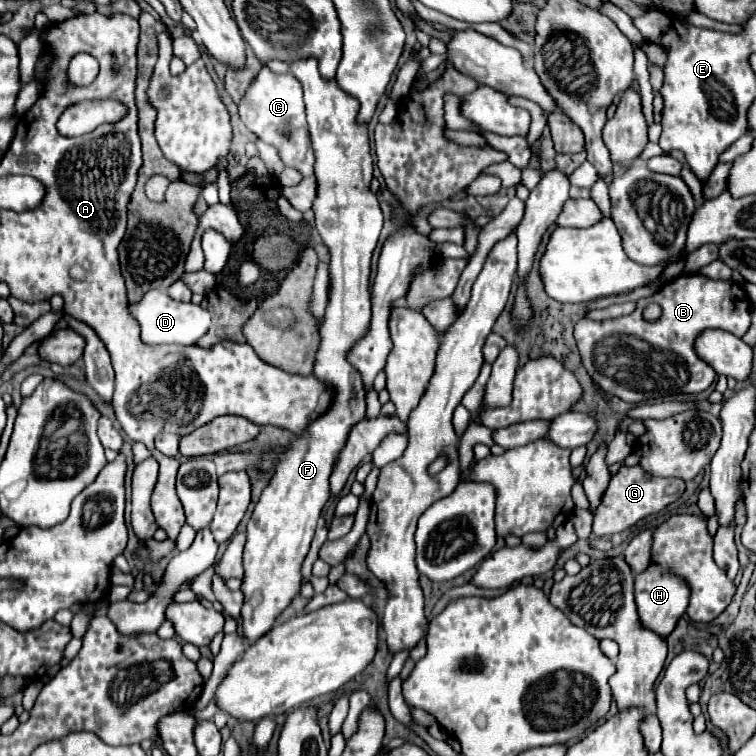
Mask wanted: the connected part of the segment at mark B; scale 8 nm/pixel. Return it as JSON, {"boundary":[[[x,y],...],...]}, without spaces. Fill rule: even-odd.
{"boundary":[[[683,273],[673,281],[667,281],[655,295],[639,299],[637,301],[637,309],[629,315],[617,317],[617,319],[605,319],[605,321],[591,321],[591,319],[581,319],[575,325],[575,341],[583,359],[583,367],[587,369],[589,377],[609,395],[615,395],[619,399],[623,399],[625,403],[641,403],[641,401],[651,401],[651,399],[661,399],[665,395],[671,393],[701,393],[705,391],[713,379],[715,379],[715,371],[701,361],[695,351],[693,351],[693,341],[695,337],[703,331],[703,329],[725,329],[737,337],[741,337],[751,325],[749,319],[749,299],[743,291],[743,287],[739,287],[733,281],[711,281],[699,273]],[[649,303],[659,303],[663,309],[663,315],[657,323],[647,323],[641,317],[641,311],[649,305]]]}

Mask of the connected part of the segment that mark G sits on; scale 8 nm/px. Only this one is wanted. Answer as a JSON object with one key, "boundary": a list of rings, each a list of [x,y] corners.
{"boundary":[[[623,465],[615,475],[611,475],[611,481],[603,493],[603,503],[599,503],[599,509],[595,509],[593,513],[593,533],[597,537],[611,537],[613,533],[625,531],[639,519],[657,513],[665,505],[679,499],[683,489],[685,489],[683,479],[659,479],[647,475],[643,469],[639,469],[639,465],[637,467]]]}

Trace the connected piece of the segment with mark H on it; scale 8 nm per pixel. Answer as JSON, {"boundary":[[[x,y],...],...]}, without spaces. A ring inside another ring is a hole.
{"boundary":[[[651,561],[651,565],[643,573],[637,573],[635,577],[635,601],[641,623],[663,637],[667,637],[673,631],[679,617],[687,611],[689,597],[691,597],[689,585],[683,583],[681,577],[675,577],[675,573],[663,573],[663,569],[655,565],[655,561]]]}

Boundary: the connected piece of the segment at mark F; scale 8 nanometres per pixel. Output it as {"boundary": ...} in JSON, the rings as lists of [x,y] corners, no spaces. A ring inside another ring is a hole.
{"boundary":[[[315,59],[295,61],[291,73],[305,91],[307,123],[315,151],[317,197],[313,201],[315,227],[329,249],[329,301],[319,327],[321,343],[315,353],[313,375],[335,389],[331,409],[317,417],[307,433],[299,433],[287,451],[279,455],[275,475],[263,489],[259,503],[247,525],[247,543],[243,553],[245,605],[241,611],[243,633],[249,643],[257,641],[271,627],[275,617],[291,603],[301,587],[301,563],[315,535],[317,519],[329,501],[329,475],[333,473],[339,449],[347,443],[347,433],[355,421],[365,417],[367,389],[359,371],[347,361],[347,353],[357,345],[371,323],[371,257],[377,245],[383,213],[377,195],[371,191],[373,159],[369,153],[367,125],[355,125],[359,101],[343,93],[335,81],[321,79]]]}

